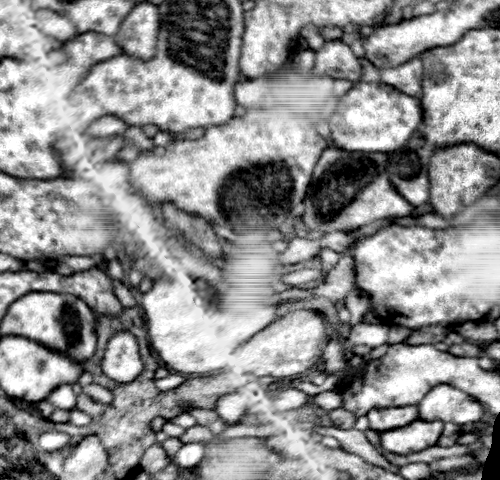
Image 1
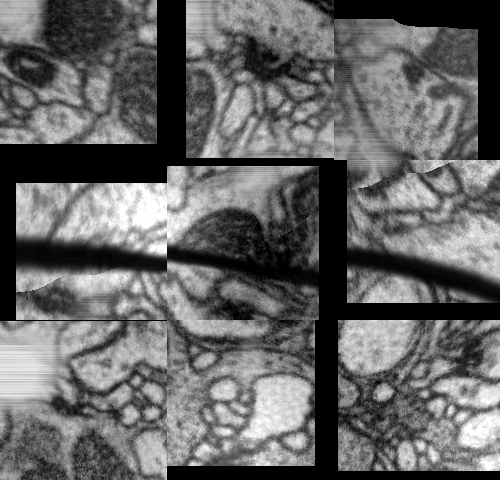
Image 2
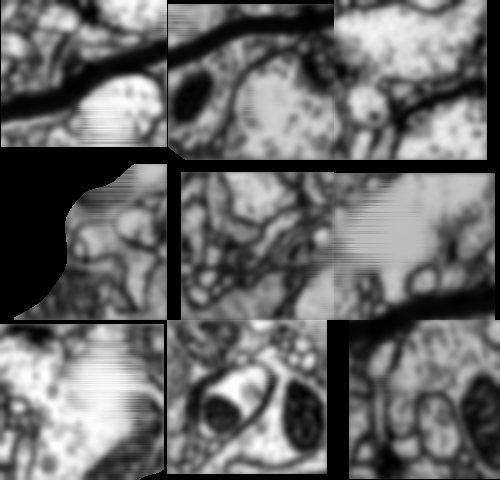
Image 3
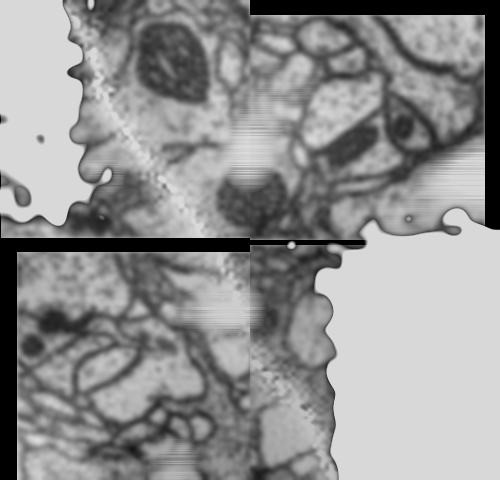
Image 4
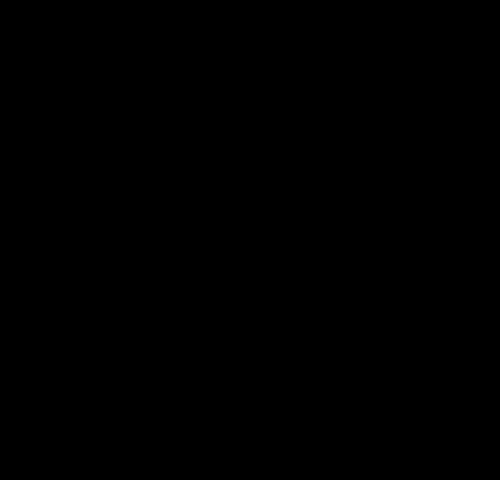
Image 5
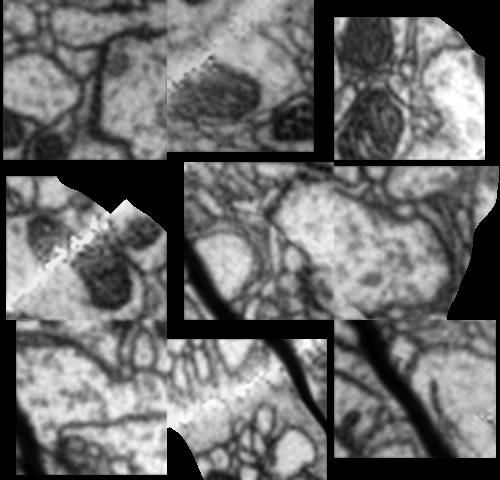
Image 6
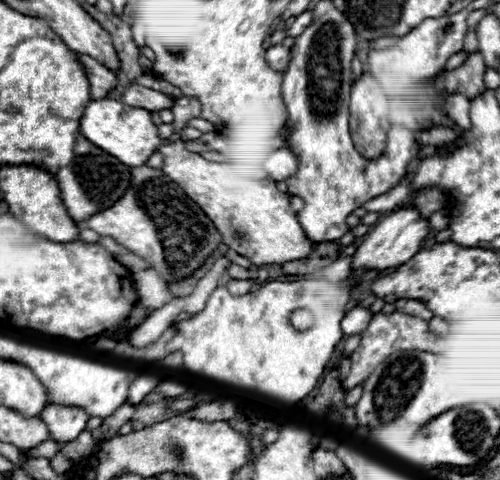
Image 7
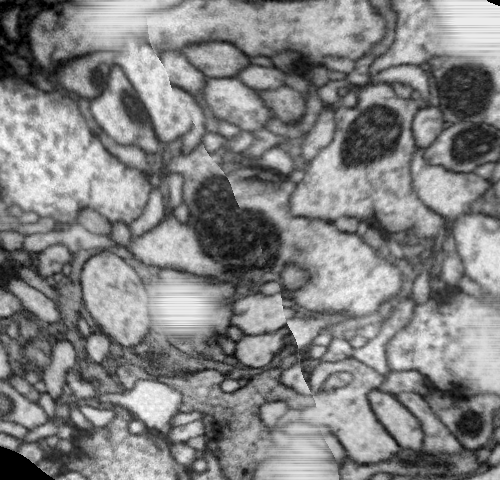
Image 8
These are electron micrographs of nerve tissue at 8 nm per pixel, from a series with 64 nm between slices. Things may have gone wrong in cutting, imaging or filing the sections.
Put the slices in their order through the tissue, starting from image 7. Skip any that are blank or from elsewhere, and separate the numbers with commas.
7, 3, 1, 6, 2, 4, 8

